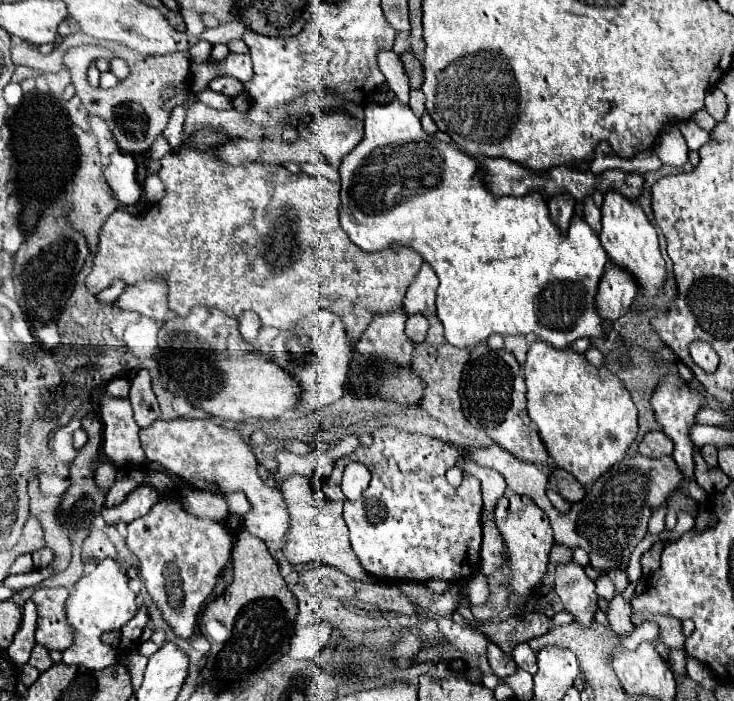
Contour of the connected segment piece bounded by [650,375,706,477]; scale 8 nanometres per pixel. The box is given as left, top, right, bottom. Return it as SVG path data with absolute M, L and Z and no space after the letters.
M666 375L664 379L660 379L660 383L658 383L658 387L656 387L656 391L654 391L652 399L650 399L658 423L664 427L664 433L674 441L674 453L672 453L672 457L678 463L678 467L682 469L684 477L692 477L694 475L694 461L692 461L694 445L692 445L692 441L688 437L688 429L696 423L694 417L696 417L698 409L704 407L702 405L704 401L706 401L704 395L696 393L694 389L690 389L686 381L674 377L674 375Z

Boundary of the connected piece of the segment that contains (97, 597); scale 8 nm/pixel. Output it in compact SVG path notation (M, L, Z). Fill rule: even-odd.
M104 559L92 571L84 573L84 577L74 585L74 591L66 603L68 623L72 623L74 631L74 645L68 647L64 655L66 665L82 665L86 669L104 669L118 662L119 654L116 649L101 641L102 633L122 629L138 611L136 593L128 587L126 571L114 561Z

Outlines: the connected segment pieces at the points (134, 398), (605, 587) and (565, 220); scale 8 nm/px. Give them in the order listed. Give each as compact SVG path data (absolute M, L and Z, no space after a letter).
M146 369L138 371L136 377L132 379L132 389L130 389L128 399L134 409L134 419L140 427L148 427L148 425L152 425L152 421L156 421L160 417L158 401L150 387L150 375Z
M602 575L596 581L596 593L598 593L598 597L602 597L606 601L612 601L612 597L616 595L616 587L614 587L614 583L612 583L612 579L608 575Z
M560 193L560 195L554 195L548 201L548 207L550 207L552 221L560 227L560 231L566 233L566 229L570 225L570 219L574 215L574 199L568 193Z

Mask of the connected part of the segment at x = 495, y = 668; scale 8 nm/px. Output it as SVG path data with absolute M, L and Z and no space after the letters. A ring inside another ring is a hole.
M488 643L488 663L492 667L492 673L498 675L498 677L508 677L508 675L514 675L518 665L514 663L512 657L508 657L496 643Z

